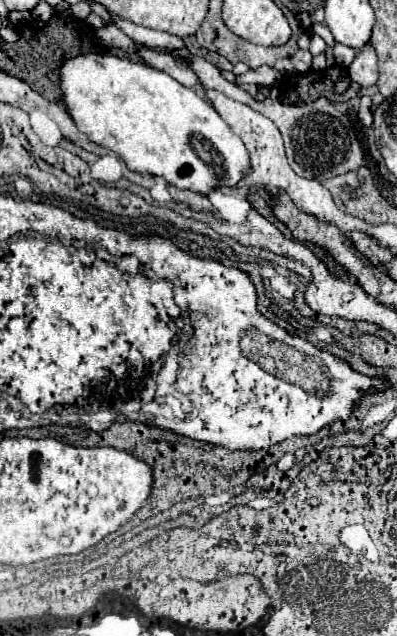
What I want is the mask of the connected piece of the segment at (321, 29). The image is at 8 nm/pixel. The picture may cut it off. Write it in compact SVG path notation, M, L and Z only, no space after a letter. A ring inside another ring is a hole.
M311 22L311 30L313 30L313 34L321 36L321 38L327 42L327 46L333 46L333 44L335 44L335 40L333 40L333 34L331 34L331 30L329 30L325 24Z

